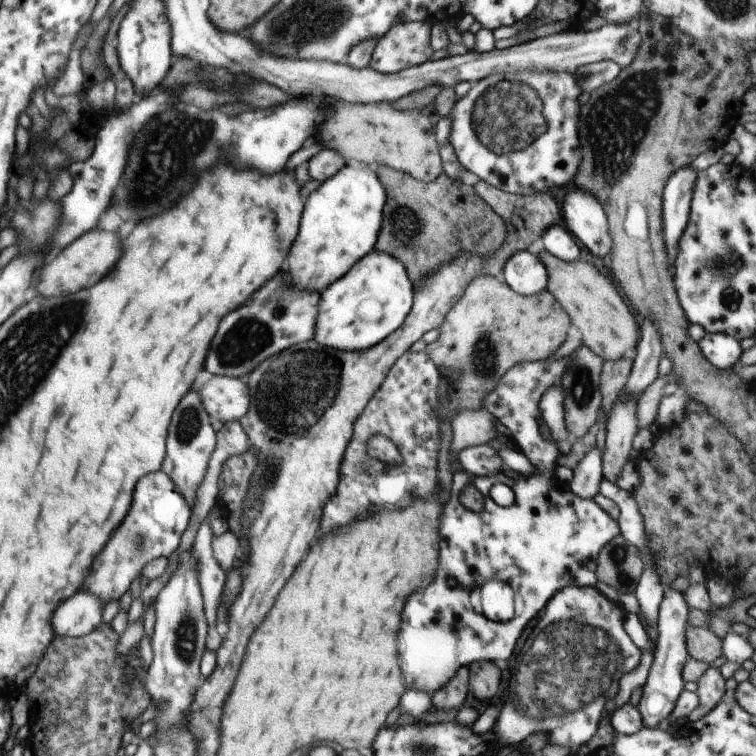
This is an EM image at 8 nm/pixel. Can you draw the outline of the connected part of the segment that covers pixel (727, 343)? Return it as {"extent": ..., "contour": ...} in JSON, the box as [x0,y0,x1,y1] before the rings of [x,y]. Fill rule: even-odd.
{"extent":[698,333,743,369],"contour":[[[705,333],[698,342],[700,350],[717,369],[729,369],[743,353],[739,341],[724,333]]]}

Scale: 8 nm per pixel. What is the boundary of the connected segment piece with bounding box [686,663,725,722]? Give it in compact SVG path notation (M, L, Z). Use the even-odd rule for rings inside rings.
M719 663L697 668L699 696L698 706L686 717L689 722L699 721L705 717L722 698L725 691L725 679L720 673Z

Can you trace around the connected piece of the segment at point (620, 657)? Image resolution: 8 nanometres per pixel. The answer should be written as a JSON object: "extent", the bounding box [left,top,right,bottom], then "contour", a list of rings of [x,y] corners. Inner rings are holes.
{"extent":[492,585,641,750],"contour":[[[568,585],[554,593],[554,596],[546,603],[546,612],[540,616],[540,622],[536,624],[538,636],[534,636],[534,640],[530,640],[530,648],[526,648],[526,652],[522,652],[522,656],[518,656],[518,672],[514,672],[514,680],[510,680],[510,700],[507,700],[502,705],[497,724],[494,730],[492,730],[495,732],[495,744],[498,742],[498,746],[502,747],[504,745],[518,746],[518,744],[522,744],[523,740],[530,733],[546,733],[549,736],[549,742],[547,744],[561,744],[571,750],[577,750],[593,737],[593,734],[596,732],[596,726],[598,726],[601,720],[605,704],[617,695],[619,682],[623,674],[636,667],[641,658],[641,650],[627,636],[627,632],[623,627],[625,613],[626,611],[619,602],[607,599],[595,586],[579,587],[578,585]]]}

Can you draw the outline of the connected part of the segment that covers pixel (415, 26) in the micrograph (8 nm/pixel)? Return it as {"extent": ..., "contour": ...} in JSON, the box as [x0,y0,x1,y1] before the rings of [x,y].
{"extent":[369,21,434,75],"contour":[[[406,21],[392,25],[392,28],[375,42],[369,67],[387,75],[432,60],[434,50],[431,47],[431,26],[431,23],[424,21]]]}

